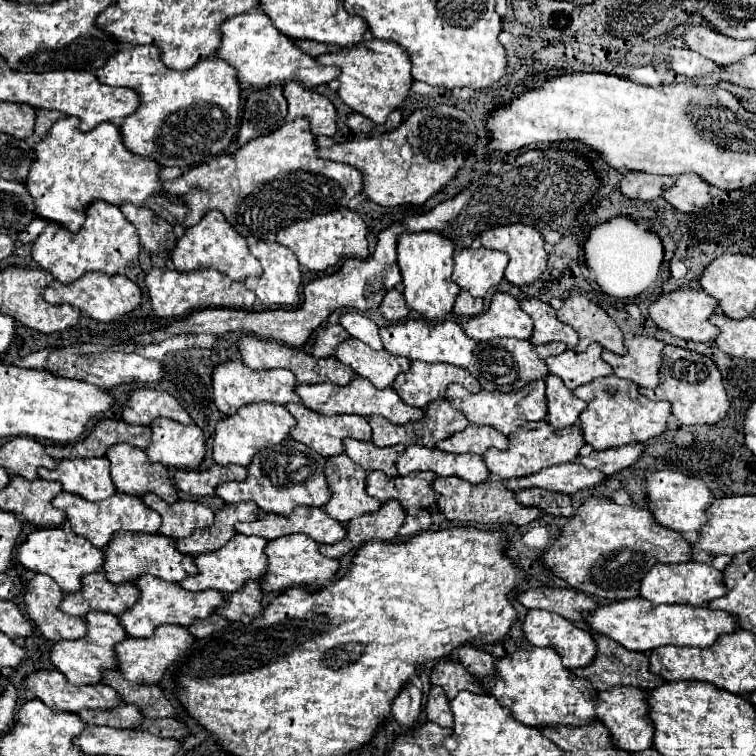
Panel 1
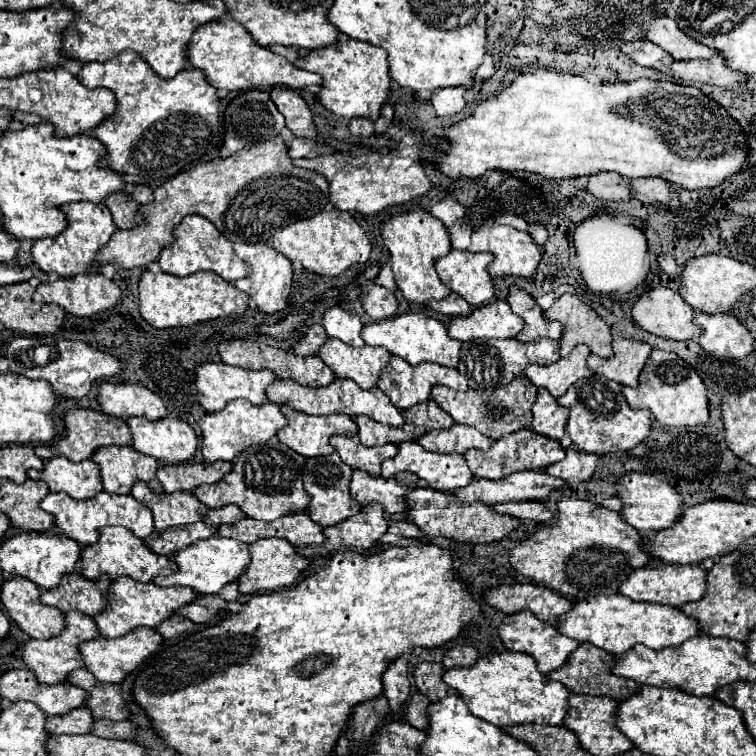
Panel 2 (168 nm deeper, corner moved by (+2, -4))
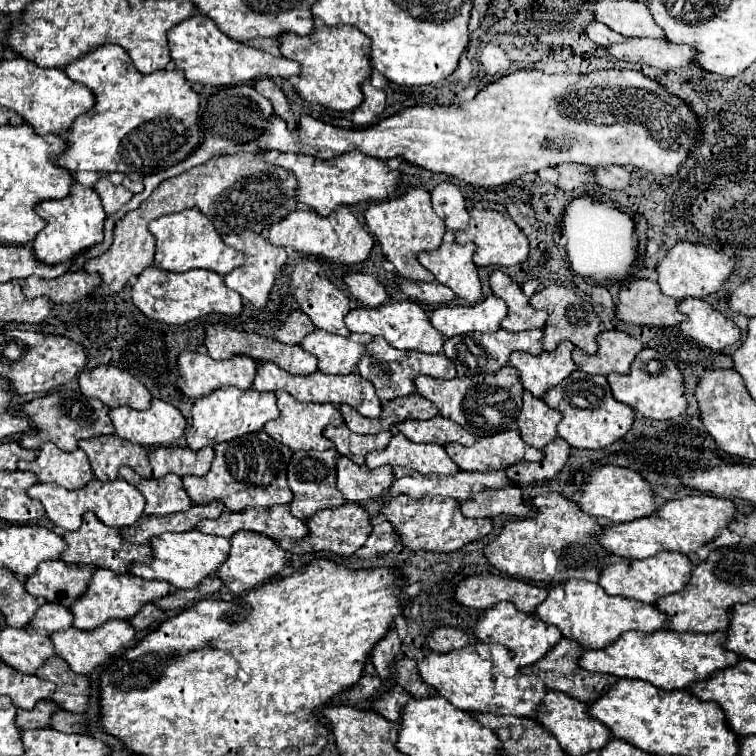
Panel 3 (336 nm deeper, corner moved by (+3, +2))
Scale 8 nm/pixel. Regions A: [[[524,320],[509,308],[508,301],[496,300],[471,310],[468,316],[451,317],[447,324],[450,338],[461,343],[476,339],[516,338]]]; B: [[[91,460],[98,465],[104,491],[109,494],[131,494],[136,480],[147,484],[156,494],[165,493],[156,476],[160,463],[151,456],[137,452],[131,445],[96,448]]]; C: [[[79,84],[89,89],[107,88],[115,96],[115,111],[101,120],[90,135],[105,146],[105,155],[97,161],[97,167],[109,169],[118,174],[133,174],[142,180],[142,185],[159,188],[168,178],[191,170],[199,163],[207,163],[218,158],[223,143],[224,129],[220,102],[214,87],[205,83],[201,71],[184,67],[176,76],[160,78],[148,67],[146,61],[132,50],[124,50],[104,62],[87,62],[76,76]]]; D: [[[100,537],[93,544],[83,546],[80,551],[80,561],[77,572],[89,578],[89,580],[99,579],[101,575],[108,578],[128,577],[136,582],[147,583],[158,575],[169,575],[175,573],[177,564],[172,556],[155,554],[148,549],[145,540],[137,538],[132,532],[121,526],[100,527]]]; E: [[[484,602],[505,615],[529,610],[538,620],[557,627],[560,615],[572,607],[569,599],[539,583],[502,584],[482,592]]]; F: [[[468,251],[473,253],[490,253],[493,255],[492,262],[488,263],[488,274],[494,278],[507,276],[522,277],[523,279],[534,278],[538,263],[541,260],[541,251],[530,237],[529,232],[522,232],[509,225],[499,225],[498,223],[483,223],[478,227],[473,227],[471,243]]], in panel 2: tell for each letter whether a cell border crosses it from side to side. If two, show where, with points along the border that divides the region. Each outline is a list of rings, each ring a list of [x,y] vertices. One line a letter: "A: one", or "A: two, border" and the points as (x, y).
A: one
B: one
C: one
D: one
E: one
F: one

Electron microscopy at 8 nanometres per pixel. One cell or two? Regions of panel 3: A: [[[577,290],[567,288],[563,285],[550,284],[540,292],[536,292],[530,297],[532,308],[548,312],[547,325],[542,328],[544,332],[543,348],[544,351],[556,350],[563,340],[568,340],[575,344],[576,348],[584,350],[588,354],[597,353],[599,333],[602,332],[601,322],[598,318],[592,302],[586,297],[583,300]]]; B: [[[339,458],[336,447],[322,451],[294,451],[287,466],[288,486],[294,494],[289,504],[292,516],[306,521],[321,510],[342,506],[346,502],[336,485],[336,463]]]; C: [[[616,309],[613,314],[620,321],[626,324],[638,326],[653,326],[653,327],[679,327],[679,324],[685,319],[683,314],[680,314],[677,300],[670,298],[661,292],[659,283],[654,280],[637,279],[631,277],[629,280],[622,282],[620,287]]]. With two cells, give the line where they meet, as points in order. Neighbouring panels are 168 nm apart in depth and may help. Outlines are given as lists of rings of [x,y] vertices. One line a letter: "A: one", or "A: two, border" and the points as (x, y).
A: one
B: one
C: one

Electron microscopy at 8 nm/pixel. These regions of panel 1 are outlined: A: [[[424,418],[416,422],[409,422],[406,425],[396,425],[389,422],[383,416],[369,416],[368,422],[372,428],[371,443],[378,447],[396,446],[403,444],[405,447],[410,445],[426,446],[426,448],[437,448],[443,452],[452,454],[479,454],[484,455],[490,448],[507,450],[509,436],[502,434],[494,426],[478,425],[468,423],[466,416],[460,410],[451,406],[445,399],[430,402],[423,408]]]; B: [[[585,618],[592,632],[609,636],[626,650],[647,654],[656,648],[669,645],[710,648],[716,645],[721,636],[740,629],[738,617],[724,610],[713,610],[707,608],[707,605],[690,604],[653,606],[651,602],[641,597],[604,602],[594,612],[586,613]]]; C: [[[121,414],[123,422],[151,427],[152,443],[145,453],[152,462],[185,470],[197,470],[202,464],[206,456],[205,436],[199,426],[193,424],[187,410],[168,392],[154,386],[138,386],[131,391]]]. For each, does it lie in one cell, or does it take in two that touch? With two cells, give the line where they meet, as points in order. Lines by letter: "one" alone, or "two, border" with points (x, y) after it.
A: two, border (469, 424), (460, 431), (441, 439), (435, 445), (436, 447)
B: one
C: two, border (192, 424), (179, 423), (167, 417), (157, 417), (150, 424), (151, 426)

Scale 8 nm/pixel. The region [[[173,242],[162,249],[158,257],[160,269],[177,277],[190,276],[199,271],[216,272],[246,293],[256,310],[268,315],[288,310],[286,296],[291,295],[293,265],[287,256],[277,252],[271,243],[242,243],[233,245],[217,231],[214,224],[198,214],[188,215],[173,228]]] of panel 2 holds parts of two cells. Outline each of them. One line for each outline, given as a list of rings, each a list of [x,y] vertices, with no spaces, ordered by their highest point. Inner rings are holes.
[[[198,214],[188,215],[173,228],[173,242],[162,249],[158,257],[160,269],[177,277],[190,276],[199,271],[216,272],[228,283],[245,278],[250,267],[235,254],[235,246],[217,231],[214,224]]]
[[[257,242],[257,243],[242,243],[235,246],[235,254],[244,260],[245,264],[250,267],[250,273],[245,278],[236,280],[233,283],[238,290],[246,293],[251,299],[254,306],[256,302],[256,310],[268,315],[274,313],[281,313],[288,310],[286,307],[286,296],[291,295],[291,284],[293,281],[293,265],[287,256],[277,252],[272,247],[271,243]]]

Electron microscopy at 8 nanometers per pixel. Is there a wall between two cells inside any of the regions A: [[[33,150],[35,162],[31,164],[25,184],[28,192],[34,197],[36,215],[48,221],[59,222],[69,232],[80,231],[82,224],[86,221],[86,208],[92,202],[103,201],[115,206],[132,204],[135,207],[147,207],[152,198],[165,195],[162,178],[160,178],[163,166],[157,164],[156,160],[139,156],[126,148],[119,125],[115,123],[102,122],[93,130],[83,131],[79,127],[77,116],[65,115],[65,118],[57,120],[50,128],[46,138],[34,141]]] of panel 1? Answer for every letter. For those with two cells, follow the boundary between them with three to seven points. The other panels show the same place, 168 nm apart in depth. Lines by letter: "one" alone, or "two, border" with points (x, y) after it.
A: one

